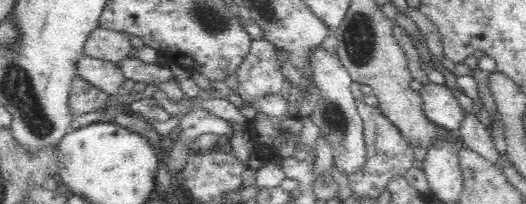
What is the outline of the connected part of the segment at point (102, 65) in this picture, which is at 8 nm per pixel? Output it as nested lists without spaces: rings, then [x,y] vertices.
[[[83,53],[78,59],[74,59],[74,68],[76,68],[76,77],[88,84],[103,89],[111,95],[122,92],[121,85],[125,77],[116,64],[94,59]]]

